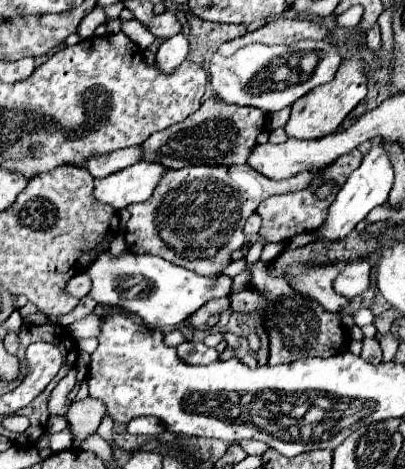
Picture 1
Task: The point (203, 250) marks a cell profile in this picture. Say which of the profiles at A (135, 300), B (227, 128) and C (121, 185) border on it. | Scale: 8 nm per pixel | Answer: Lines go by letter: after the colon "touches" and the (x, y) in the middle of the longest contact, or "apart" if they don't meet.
A: touches (175, 264)
B: touches (208, 165)
C: touches (153, 190)

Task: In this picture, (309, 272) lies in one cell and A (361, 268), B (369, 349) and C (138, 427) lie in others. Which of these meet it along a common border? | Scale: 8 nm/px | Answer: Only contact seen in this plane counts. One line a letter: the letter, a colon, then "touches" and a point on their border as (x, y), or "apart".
A: touches (336, 289)
B: apart
C: apart

